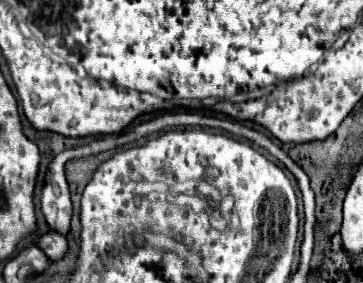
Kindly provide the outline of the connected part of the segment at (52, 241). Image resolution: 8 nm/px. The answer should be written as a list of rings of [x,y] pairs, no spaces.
[[[48,228],[48,232],[44,232],[36,244],[44,250],[50,260],[58,260],[66,252],[66,238],[54,228]]]

